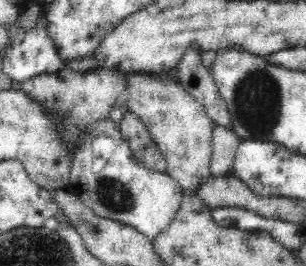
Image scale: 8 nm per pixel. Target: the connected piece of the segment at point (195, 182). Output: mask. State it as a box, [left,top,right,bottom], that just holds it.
[125,73,213,192]

